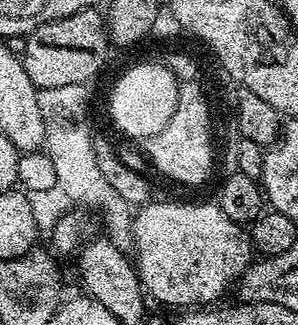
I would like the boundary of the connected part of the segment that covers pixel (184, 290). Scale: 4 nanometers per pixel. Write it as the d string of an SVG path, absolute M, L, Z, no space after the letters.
M155 202L147 203L148 214L135 219L136 249L134 265L140 273L140 283L164 306L180 308L204 308L221 301L228 289L239 283L247 266L254 261L254 247L249 231L212 202Z

